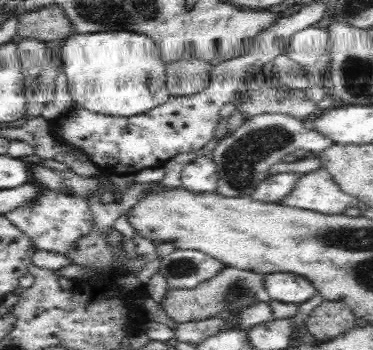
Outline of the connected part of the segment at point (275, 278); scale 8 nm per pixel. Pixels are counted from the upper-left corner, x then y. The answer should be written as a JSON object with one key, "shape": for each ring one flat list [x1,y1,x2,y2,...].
{"shape":[[267,274,263,279,263,286,273,301,301,305,316,293,314,285,308,279,296,274]]}

